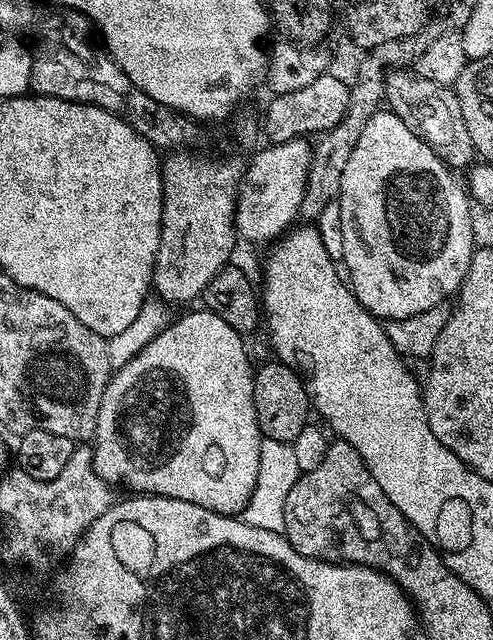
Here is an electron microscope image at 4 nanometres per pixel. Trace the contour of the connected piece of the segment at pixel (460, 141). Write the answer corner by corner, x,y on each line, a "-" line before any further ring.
407,69
390,70
384,80
384,100
392,113
403,119
403,123
407,123
450,170
466,170
474,162
475,154
471,135
467,135
467,123
463,123
463,110
459,107
456,92

